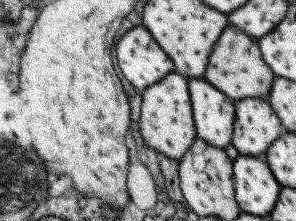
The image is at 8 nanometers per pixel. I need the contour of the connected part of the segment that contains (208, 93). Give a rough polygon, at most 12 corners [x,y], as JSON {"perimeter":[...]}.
{"perimeter":[[187,78],[196,136],[231,144],[234,101]]}

